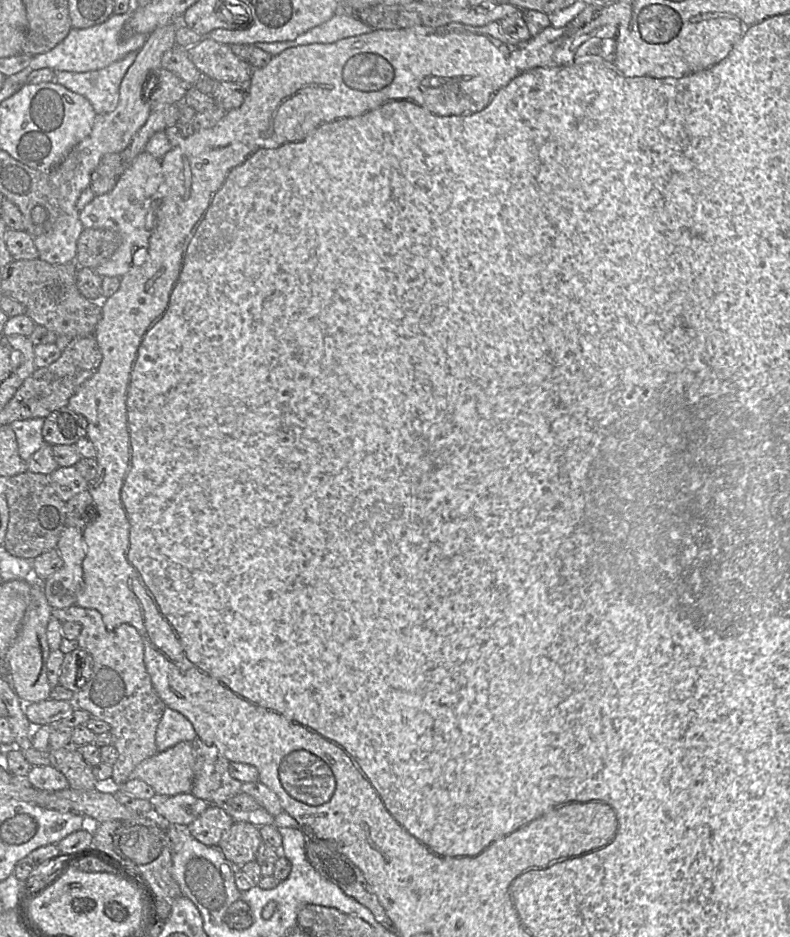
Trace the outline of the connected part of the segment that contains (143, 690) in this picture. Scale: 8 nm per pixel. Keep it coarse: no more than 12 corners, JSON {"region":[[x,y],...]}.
{"region":[[100,612],[53,618],[82,626],[93,671],[75,708],[110,726],[110,787],[158,753],[166,705],[137,629],[109,630]]}

